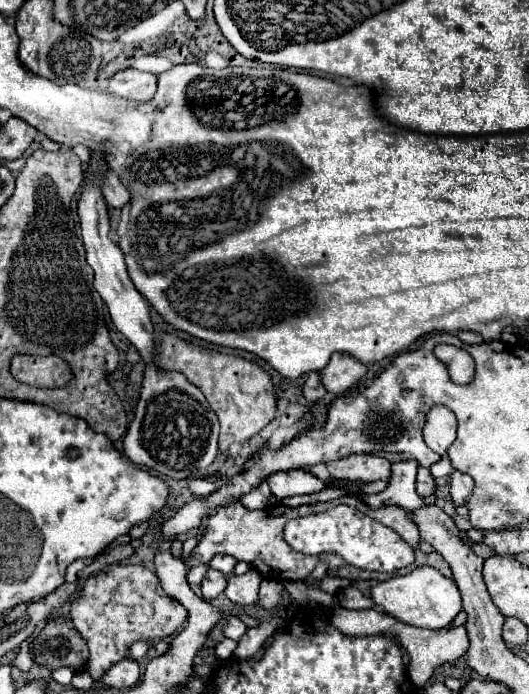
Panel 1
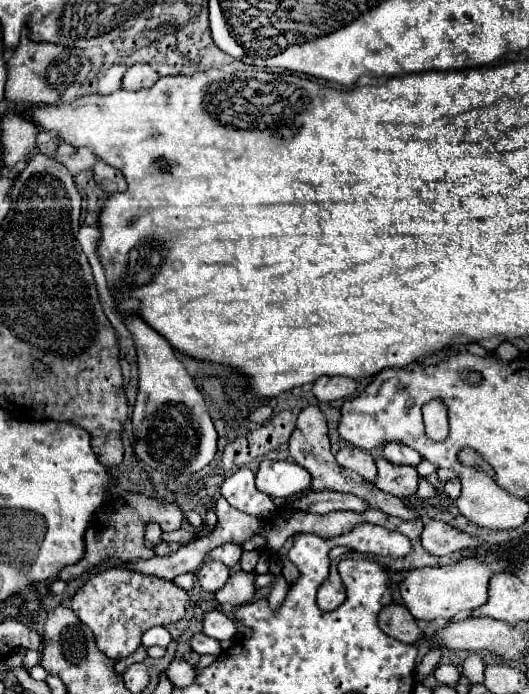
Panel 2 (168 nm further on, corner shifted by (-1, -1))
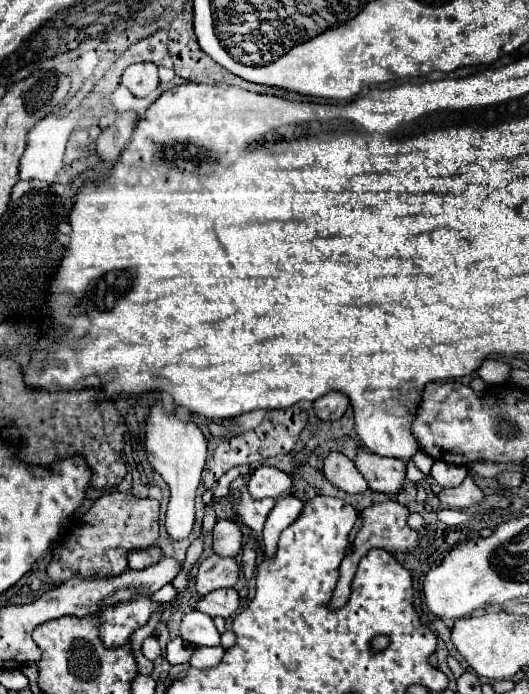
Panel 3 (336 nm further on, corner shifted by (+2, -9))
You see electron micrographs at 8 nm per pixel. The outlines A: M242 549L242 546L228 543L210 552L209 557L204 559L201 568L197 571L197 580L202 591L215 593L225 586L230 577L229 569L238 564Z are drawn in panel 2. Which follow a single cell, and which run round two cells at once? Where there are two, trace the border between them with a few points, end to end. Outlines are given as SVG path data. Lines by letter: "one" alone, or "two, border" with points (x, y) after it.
A: two, border (208, 557), (218, 560), (228, 569)

